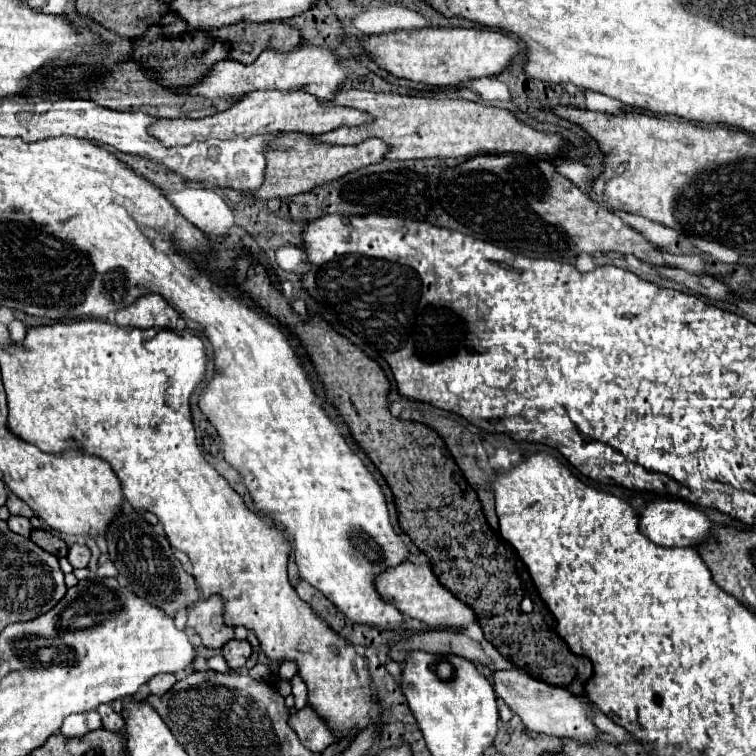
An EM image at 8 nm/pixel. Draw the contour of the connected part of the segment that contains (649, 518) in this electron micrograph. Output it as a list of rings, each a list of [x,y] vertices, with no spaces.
[[[658,497],[648,501],[642,511],[638,509],[638,517],[640,517],[638,525],[640,531],[650,541],[662,547],[698,547],[698,543],[708,535],[712,527],[712,523],[700,509],[684,503],[682,499],[670,499],[670,497]]]

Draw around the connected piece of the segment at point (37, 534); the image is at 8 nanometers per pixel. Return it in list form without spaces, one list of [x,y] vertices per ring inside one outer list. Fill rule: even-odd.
[[[34,529],[30,539],[32,539],[38,547],[42,547],[44,551],[48,551],[48,553],[52,553],[52,555],[56,555],[56,557],[66,557],[66,555],[68,555],[68,545],[66,545],[62,539],[58,539],[58,537],[54,537],[52,533],[48,533],[48,531]]]

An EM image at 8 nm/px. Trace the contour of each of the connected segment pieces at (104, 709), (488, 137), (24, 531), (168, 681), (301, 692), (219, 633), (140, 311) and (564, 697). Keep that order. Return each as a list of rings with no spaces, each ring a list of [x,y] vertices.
[[[100,705],[98,707],[98,713],[102,717],[102,723],[104,723],[104,729],[112,731],[112,733],[120,733],[124,729],[124,719],[120,713],[116,713],[110,705]]]
[[[342,89],[336,93],[334,105],[352,107],[372,115],[372,123],[358,127],[340,127],[318,135],[318,143],[334,145],[356,145],[368,137],[382,139],[390,149],[384,159],[426,159],[426,157],[474,157],[474,155],[502,155],[502,153],[524,153],[524,155],[556,155],[566,149],[560,135],[538,133],[520,123],[510,111],[472,103],[466,99],[428,99],[408,97],[392,93],[372,93],[360,89]]]
[[[10,517],[10,519],[8,519],[8,527],[10,527],[14,533],[22,535],[22,537],[30,537],[30,531],[32,531],[30,521],[24,519],[24,517]]]
[[[156,675],[148,681],[148,689],[152,695],[164,695],[176,683],[174,675]]]
[[[294,675],[292,677],[292,695],[294,695],[294,707],[296,709],[302,709],[308,701],[308,693],[306,693],[306,685],[304,685],[304,681],[300,679],[300,675]]]
[[[220,597],[202,599],[188,609],[188,629],[198,633],[202,645],[208,649],[220,649],[234,639],[234,629],[222,621],[222,609],[224,603]]]
[[[144,295],[130,307],[116,313],[116,323],[120,327],[138,327],[138,329],[150,329],[150,327],[162,327],[162,329],[176,329],[180,321],[180,315],[176,309],[162,299],[160,295]]]
[[[496,671],[494,691],[516,715],[520,715],[522,723],[534,733],[548,733],[548,735],[552,733],[556,737],[570,737],[578,741],[598,739],[596,725],[586,715],[586,709],[590,705],[580,701],[576,695],[568,693],[562,687],[552,687],[548,683],[532,679],[524,671]]]

